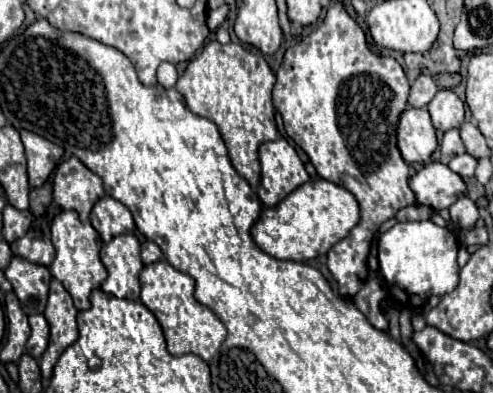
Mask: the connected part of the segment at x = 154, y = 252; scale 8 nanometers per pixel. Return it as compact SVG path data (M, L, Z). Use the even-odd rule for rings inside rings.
M145 241L141 245L141 259L143 259L143 265L155 263L155 261L161 259L161 249L153 241Z

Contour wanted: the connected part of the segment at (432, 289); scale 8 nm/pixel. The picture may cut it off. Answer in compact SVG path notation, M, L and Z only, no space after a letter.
M405 221L393 225L379 239L379 269L389 293L407 307L423 307L431 297L453 291L459 283L459 243L449 229L433 221Z

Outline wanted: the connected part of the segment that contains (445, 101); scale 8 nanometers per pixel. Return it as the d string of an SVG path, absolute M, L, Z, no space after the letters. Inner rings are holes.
M441 89L433 101L427 105L433 125L439 131L449 131L461 125L463 115L465 115L465 105L463 101L449 89Z

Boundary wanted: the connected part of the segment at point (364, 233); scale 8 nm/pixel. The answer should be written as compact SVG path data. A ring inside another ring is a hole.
M335 1L327 9L323 23L311 35L303 37L297 45L285 51L283 63L277 71L273 107L281 113L287 135L307 153L319 177L351 191L361 207L361 221L357 227L327 253L327 267L337 279L339 297L343 299L351 299L361 289L367 277L365 261L369 255L371 239L381 223L393 217L401 207L417 203L415 193L409 187L411 167L403 161L397 147L397 125L401 113L407 109L407 95L409 81L401 65L395 59L387 61L375 55L367 47L363 29L347 15L341 1Z

